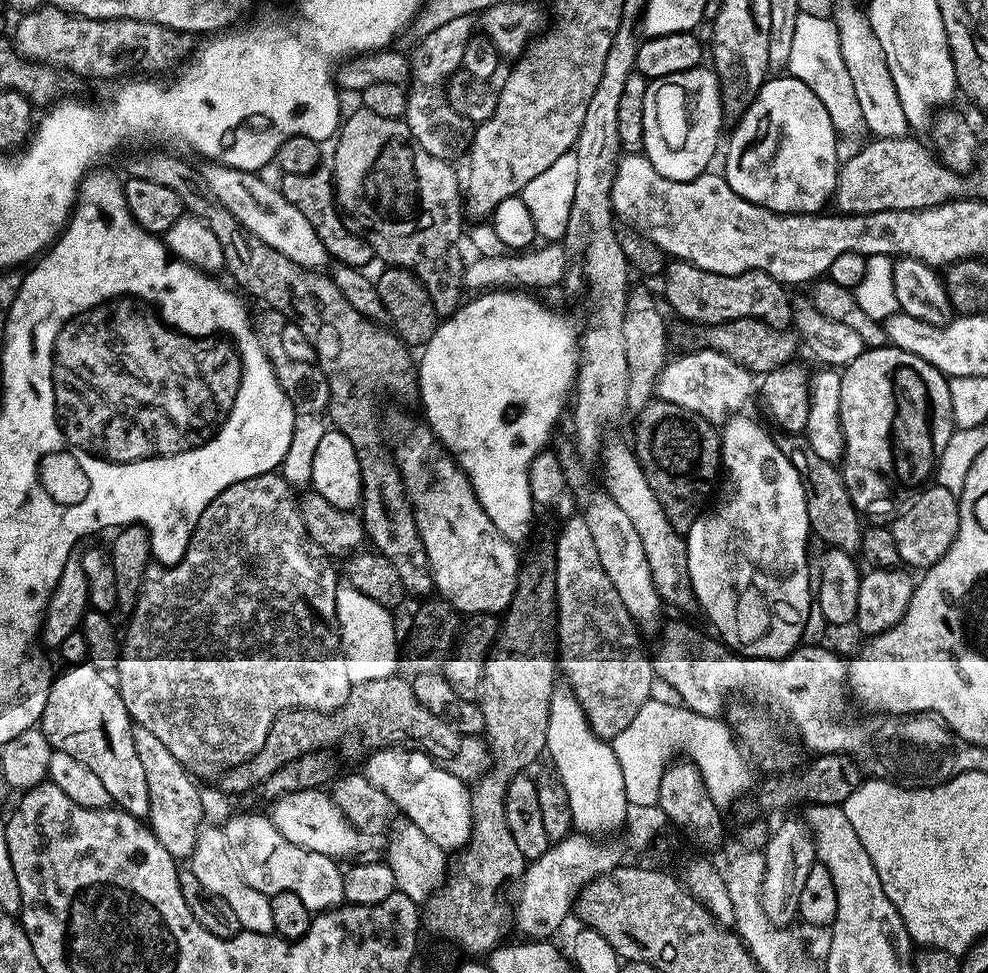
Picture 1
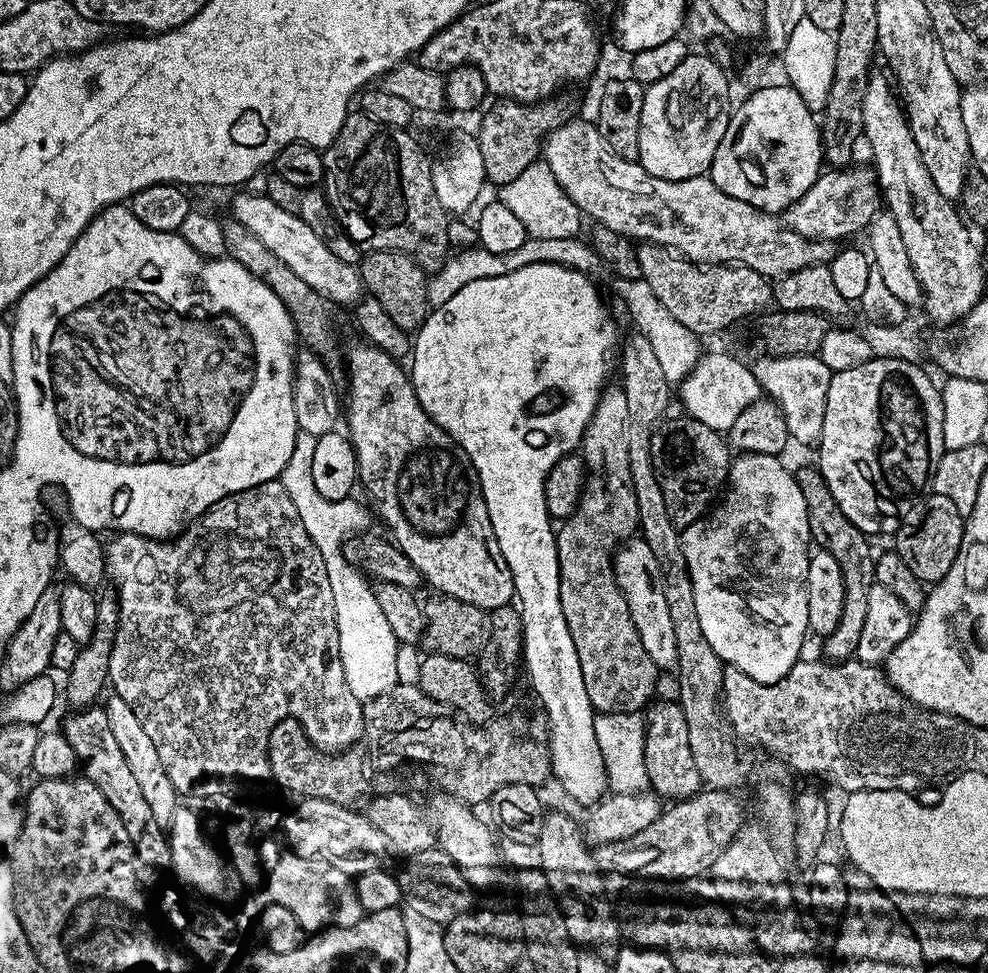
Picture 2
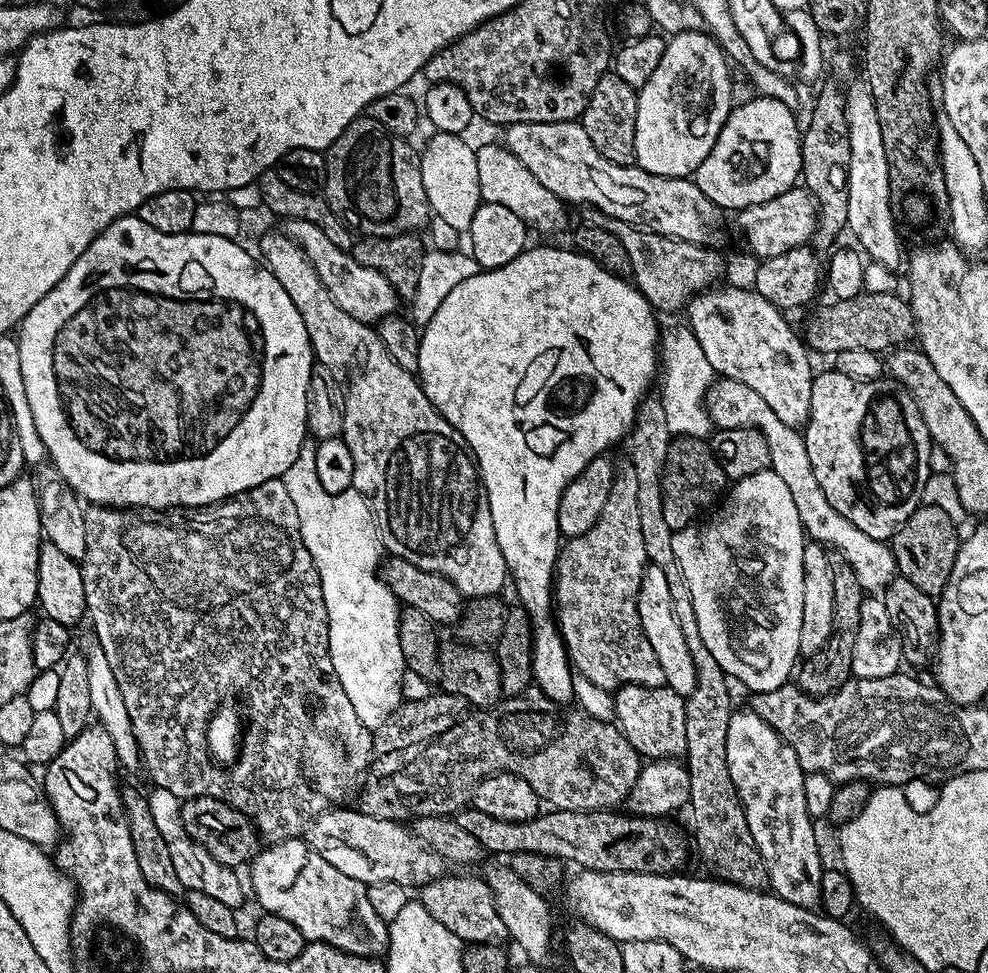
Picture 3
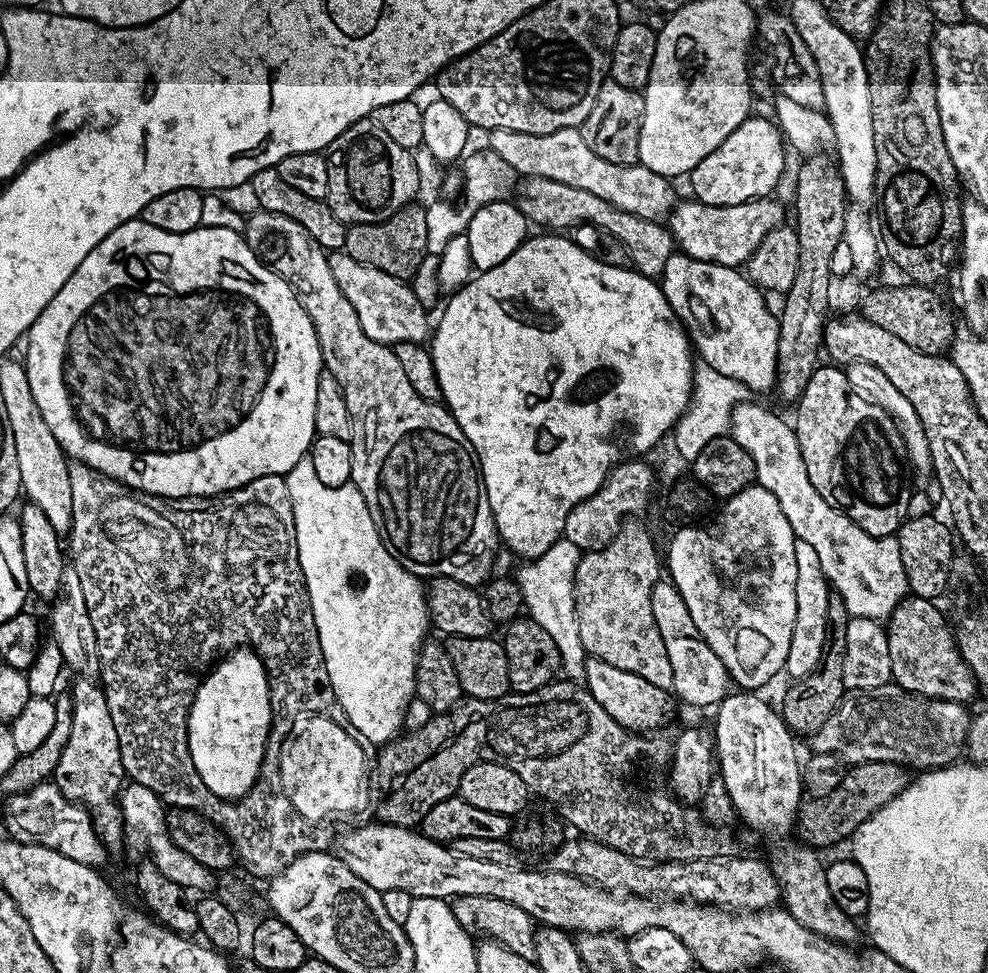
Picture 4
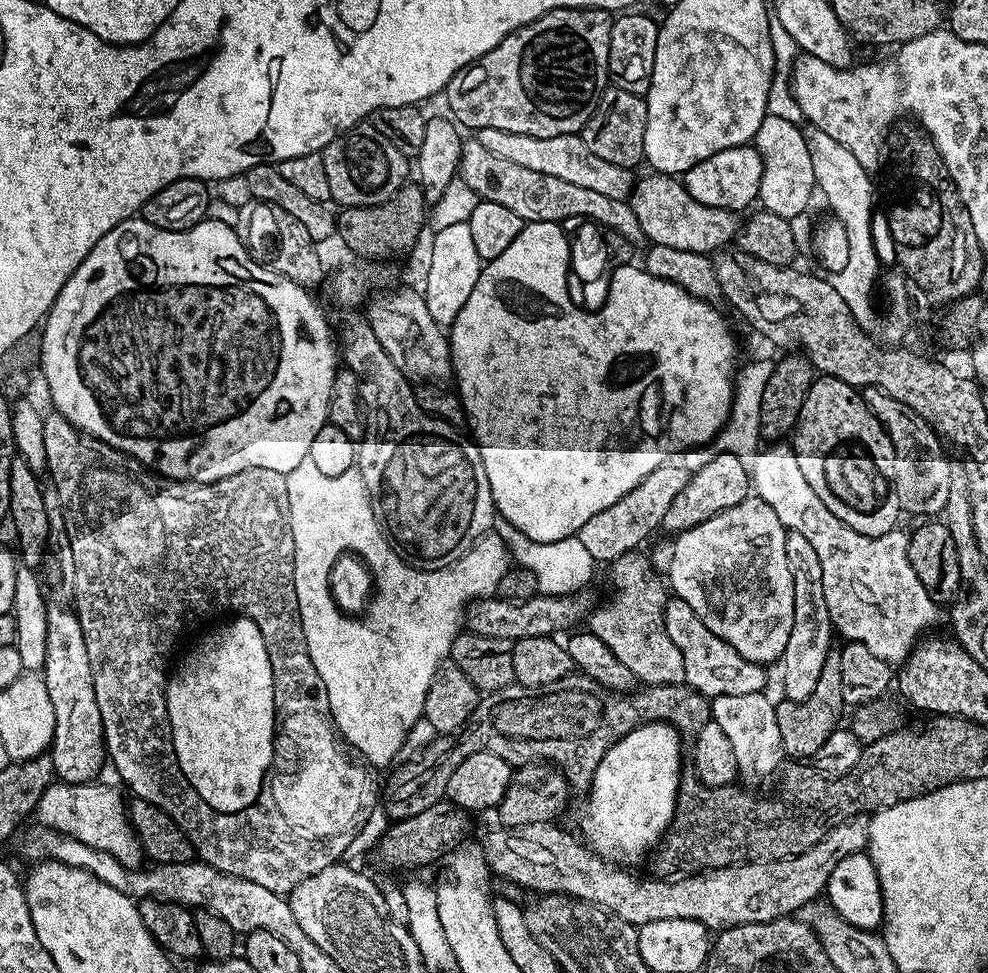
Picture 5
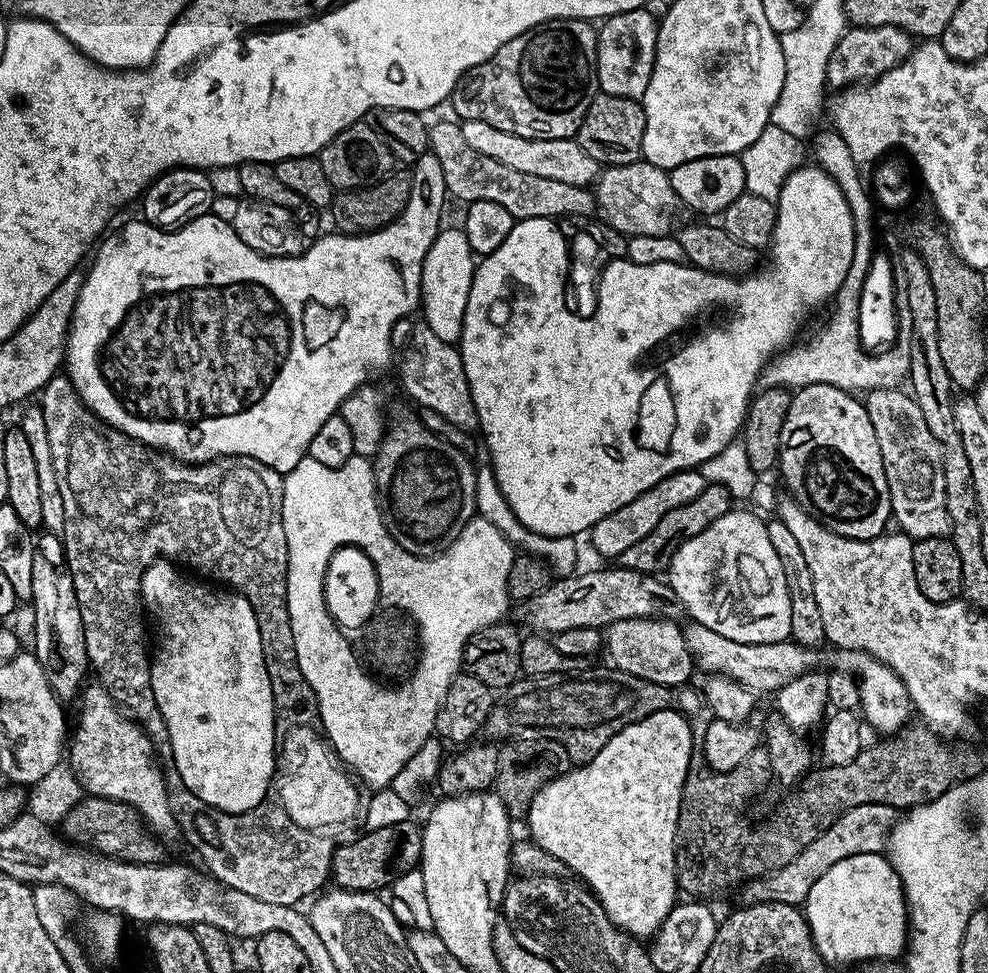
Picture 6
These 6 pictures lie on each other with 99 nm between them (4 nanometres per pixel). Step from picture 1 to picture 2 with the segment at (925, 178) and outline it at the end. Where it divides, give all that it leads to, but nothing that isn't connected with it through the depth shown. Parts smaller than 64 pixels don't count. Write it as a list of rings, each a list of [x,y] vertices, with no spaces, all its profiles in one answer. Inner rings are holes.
[[[845,166],[835,170],[821,171],[820,177],[782,213],[782,223],[785,228],[804,236],[808,240],[833,242],[843,236],[852,236],[855,232],[863,233],[868,223],[872,221],[882,208],[882,193],[871,167],[856,168]]]

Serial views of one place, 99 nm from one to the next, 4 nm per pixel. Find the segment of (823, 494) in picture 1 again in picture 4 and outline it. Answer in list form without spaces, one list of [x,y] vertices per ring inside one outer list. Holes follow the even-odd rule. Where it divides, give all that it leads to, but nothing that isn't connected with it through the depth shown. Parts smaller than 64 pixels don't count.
[[[835,594],[832,595],[830,610],[828,611],[828,643],[824,650],[824,656],[820,660],[820,665],[804,679],[789,683],[788,693],[784,696],[782,715],[785,724],[792,729],[793,733],[805,732],[805,734],[811,734],[816,732],[846,695],[842,662],[846,654],[846,626],[849,619],[842,598]]]

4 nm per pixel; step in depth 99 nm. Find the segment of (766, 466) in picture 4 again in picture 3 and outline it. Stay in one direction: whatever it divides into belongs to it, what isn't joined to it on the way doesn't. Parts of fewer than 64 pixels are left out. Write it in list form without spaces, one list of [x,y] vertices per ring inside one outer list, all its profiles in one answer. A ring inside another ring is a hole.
[[[717,379],[707,391],[706,407],[709,421],[716,428],[756,428],[763,434],[772,449],[771,471],[776,472],[786,486],[790,486],[790,498],[794,498],[794,506],[798,506],[798,518],[809,541],[832,550],[837,548],[839,559],[845,560],[856,571],[858,582],[866,590],[882,590],[898,575],[891,547],[885,541],[870,538],[870,534],[862,534],[854,522],[842,518],[842,514],[826,502],[826,494],[822,494],[822,486],[818,486],[818,478],[814,478],[803,435],[780,421],[778,414],[766,406],[755,390],[737,380]]]

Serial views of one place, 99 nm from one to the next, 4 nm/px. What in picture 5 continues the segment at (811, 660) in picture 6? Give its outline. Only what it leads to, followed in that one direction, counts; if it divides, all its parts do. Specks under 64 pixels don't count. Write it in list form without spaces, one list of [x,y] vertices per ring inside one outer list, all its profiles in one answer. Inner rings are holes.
[[[670,598],[664,603],[664,621],[666,634],[670,634],[674,646],[678,646],[678,651],[682,654],[684,684],[693,691],[707,698],[715,698],[726,694],[754,694],[767,689],[765,665],[742,658],[742,654],[738,654],[734,646],[713,634],[706,622],[702,622],[702,618],[698,618],[698,614],[694,614],[694,610],[690,610],[684,600]]]

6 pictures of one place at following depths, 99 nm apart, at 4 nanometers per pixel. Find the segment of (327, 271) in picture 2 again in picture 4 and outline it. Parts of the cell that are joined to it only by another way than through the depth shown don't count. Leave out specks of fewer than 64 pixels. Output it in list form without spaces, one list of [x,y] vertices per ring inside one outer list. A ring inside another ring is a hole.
[[[336,250],[328,257],[330,274],[338,284],[338,290],[346,296],[350,306],[362,322],[362,330],[366,330],[366,338],[374,338],[374,342],[395,346],[400,343],[423,345],[430,336],[430,320],[424,313],[418,297],[412,293],[412,284],[391,276],[388,272],[374,270],[374,266],[366,266],[362,262],[354,262],[343,250]]]

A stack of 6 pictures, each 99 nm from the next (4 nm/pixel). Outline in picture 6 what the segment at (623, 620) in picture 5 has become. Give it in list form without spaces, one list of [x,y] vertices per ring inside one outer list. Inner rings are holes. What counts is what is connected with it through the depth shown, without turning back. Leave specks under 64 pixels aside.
[[[630,618],[606,628],[606,653],[617,669],[652,683],[687,685],[694,673],[694,661],[684,641],[681,625],[675,619]]]

